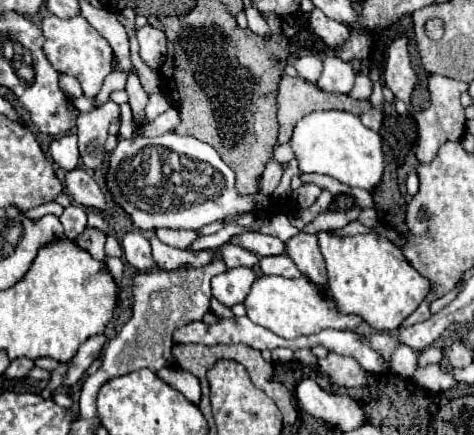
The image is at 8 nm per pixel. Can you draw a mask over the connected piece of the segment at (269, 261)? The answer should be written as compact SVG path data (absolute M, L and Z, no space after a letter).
M287 254L281 256L267 256L261 258L259 268L263 274L277 274L283 278L299 278L299 270L295 270L295 264L291 262L291 258Z

